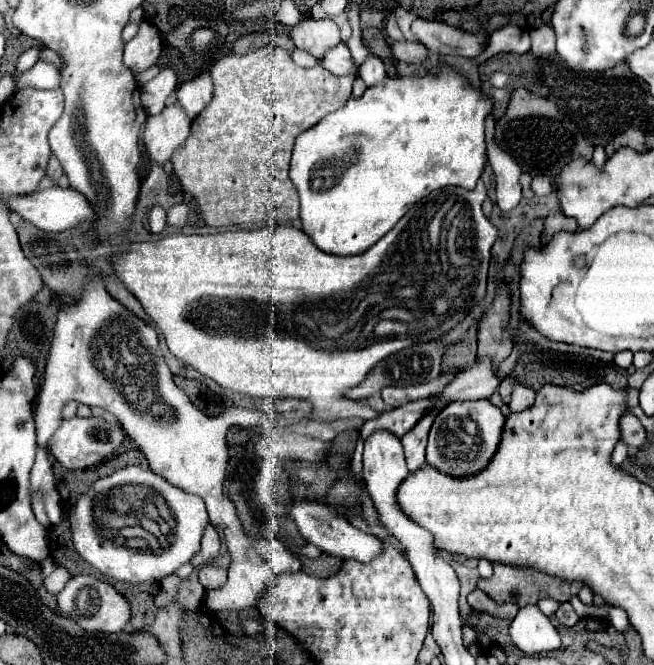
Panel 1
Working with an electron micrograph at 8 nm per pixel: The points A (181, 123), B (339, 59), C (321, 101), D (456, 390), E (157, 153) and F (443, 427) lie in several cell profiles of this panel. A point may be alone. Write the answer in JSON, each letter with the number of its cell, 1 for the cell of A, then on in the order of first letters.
{"A":1,"B":2,"C":3,"D":4,"E":1,"F":5}

